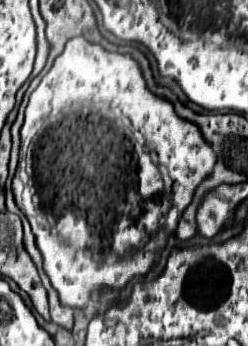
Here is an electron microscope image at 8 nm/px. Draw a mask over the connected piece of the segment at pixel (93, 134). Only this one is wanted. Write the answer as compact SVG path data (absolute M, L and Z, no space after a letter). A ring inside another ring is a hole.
M74 37L74 39L70 39L70 41L66 43L66 49L62 51L62 55L56 57L52 69L42 77L40 85L38 85L32 92L32 95L30 95L28 107L26 107L25 110L24 123L20 130L20 137L23 142L29 137L29 141L31 140L32 143L34 143L34 155L32 155L32 159L34 159L34 187L36 187L36 195L38 195L38 199L40 199L38 209L40 209L40 215L42 215L42 219L44 219L44 223L38 223L36 217L28 217L28 219L30 219L32 233L34 233L36 239L38 239L38 247L40 247L42 257L44 257L44 271L46 271L46 275L50 277L52 287L58 291L62 305L72 307L72 309L84 309L84 307L90 303L92 293L98 295L98 293L102 291L104 285L110 287L110 289L122 289L122 287L126 287L126 283L128 283L132 277L136 277L136 275L148 275L148 272L152 269L154 264L158 262L160 251L165 248L168 238L174 235L174 231L176 231L176 227L178 227L178 221L180 221L184 209L186 209L186 207L190 205L190 201L194 199L196 187L198 187L206 177L210 177L210 173L212 173L212 169L214 169L214 163L218 161L218 155L214 155L214 149L210 147L210 143L206 143L206 139L202 139L202 131L198 131L196 123L190 123L188 119L178 117L178 113L174 111L174 105L172 105L168 99L158 97L158 95L154 95L154 93L148 89L146 79L142 77L142 69L140 69L138 61L136 61L132 55L122 55L122 53L106 51L102 45L90 43L90 41L86 41L84 37ZM150 149L158 153L160 163L168 167L170 177L174 179L174 187L172 187L172 195L170 195L170 199L172 199L172 209L170 209L170 199L164 195L164 179L162 179L162 173L160 173L158 165L152 163ZM162 225L164 225L164 231L162 231L160 235L156 235L154 239L150 239L150 235L156 233ZM64 235L84 235L84 237L90 235L92 245L96 245L98 249L102 247L102 245L100 245L100 235L124 235L124 239L114 239L114 245L108 245L106 249L102 247L102 251L96 251L98 257L92 259L92 257L88 257L82 249L78 249L78 251L72 249L72 247L70 247L70 241L68 241ZM138 241L140 241L140 245L144 245L144 247L138 249L138 253L136 253L136 251L130 251L130 247L134 247L134 245L130 245L130 243L138 243ZM104 251L114 251L114 253L118 253L118 255L126 255L126 251L130 251L130 253L128 253L126 257L122 257L122 259L116 259L116 255L110 255L110 253L104 253Z

